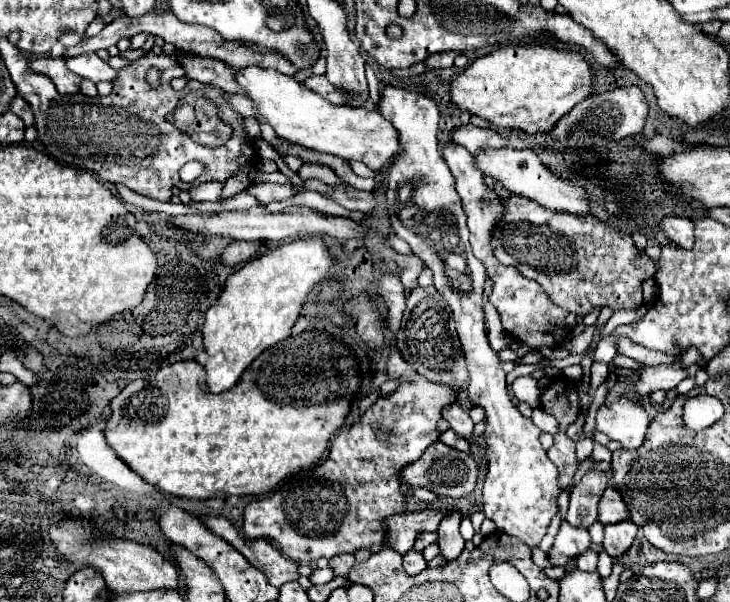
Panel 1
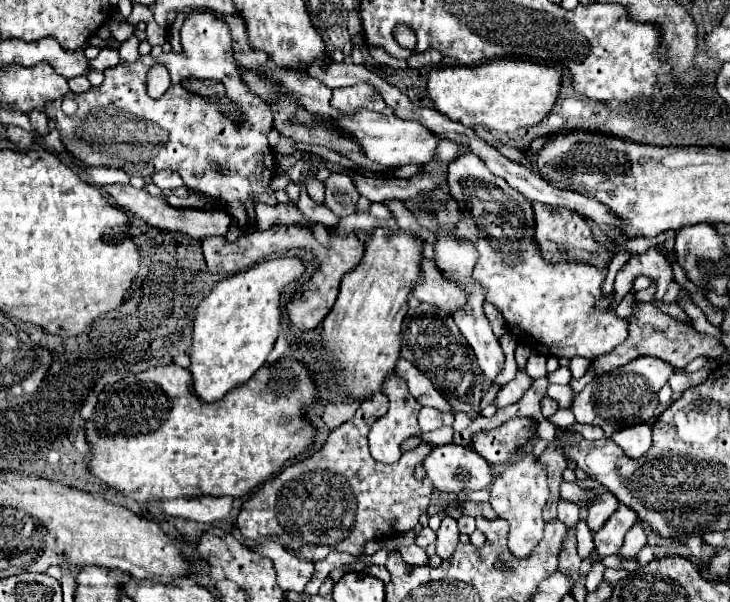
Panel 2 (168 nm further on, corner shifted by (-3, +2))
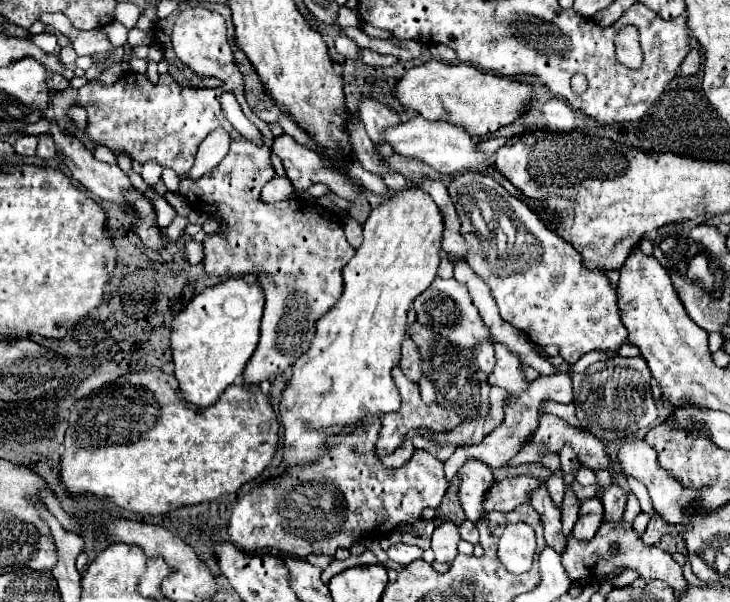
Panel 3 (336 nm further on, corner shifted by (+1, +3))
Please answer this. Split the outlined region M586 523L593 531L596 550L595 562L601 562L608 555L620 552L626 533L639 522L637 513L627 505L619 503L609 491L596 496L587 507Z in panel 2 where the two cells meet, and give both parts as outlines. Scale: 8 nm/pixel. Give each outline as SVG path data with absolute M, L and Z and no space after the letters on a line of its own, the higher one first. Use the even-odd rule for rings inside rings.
M604 491L596 496L587 507L588 516L586 523L590 531L597 531L604 526L605 521L608 521L616 509L619 507L619 501L609 491Z
M619 503L616 512L605 521L604 526L593 534L593 543L596 550L595 562L601 562L608 555L614 555L620 552L626 533L639 522L637 513L629 509L627 505Z

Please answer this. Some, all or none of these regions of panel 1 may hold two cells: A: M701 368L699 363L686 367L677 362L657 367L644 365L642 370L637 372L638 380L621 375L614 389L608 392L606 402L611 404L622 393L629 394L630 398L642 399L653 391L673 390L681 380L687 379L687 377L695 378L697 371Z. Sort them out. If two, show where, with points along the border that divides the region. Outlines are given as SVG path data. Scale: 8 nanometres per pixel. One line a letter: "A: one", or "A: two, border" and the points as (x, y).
A: one

